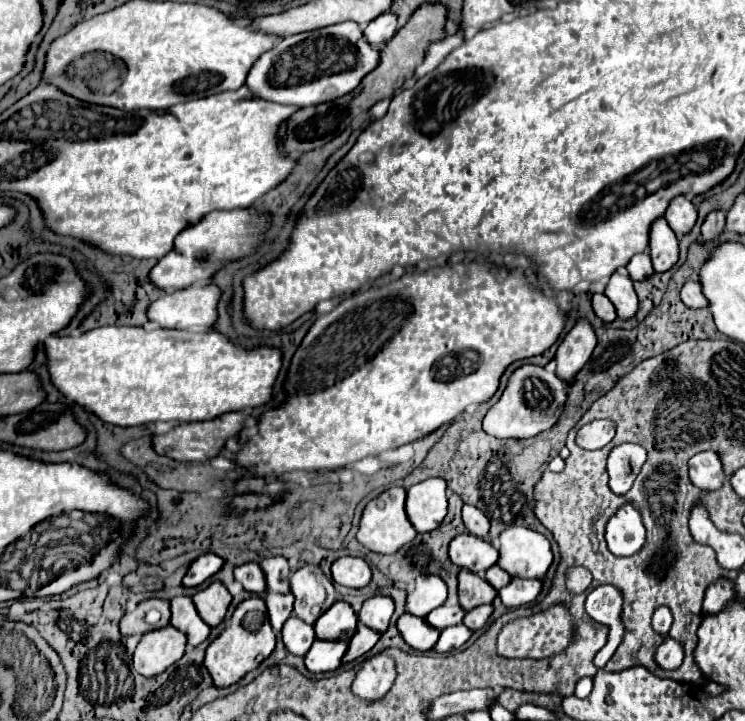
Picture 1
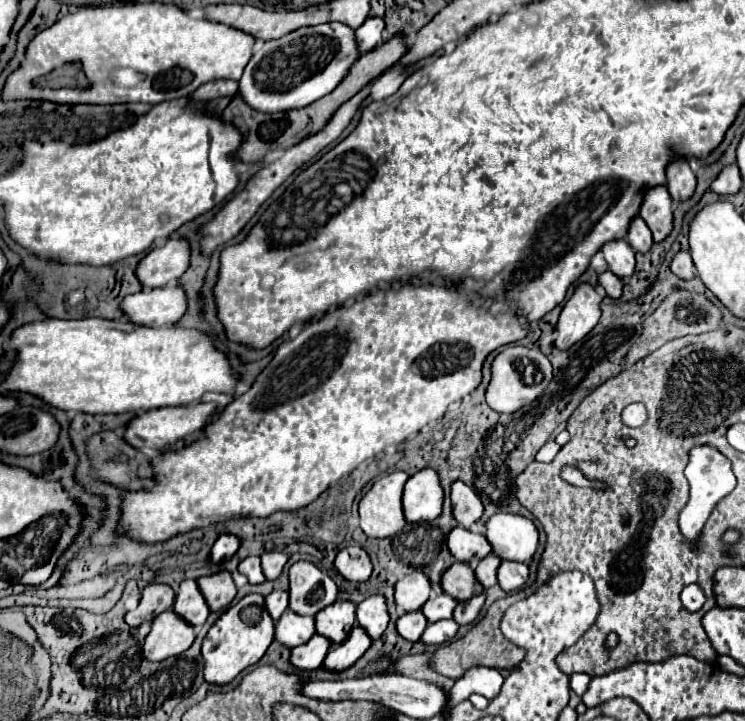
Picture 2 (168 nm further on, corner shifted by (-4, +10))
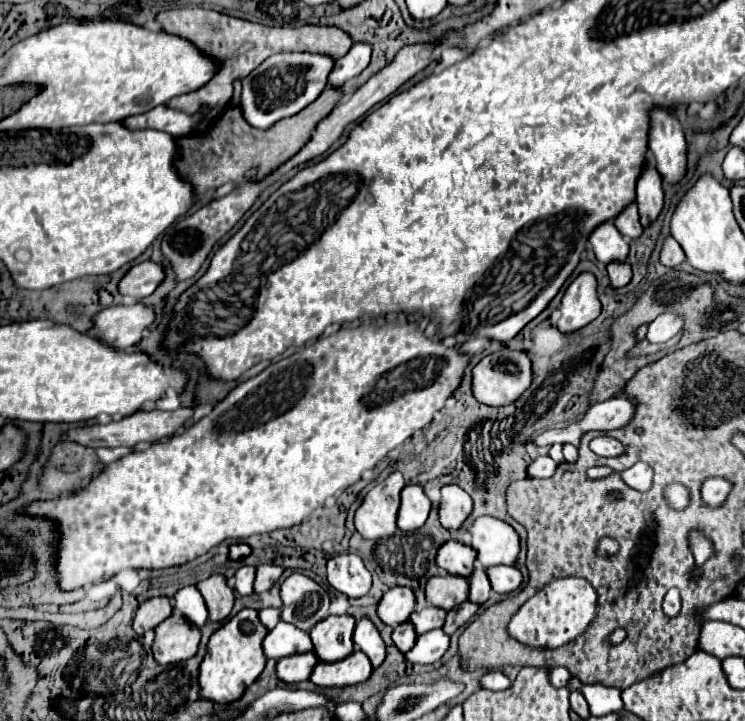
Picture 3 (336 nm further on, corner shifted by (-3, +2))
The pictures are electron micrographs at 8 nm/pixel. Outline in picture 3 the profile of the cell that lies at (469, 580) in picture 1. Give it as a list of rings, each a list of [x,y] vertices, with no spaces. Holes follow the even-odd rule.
[[[440,574],[426,584],[426,600],[442,610],[452,610],[468,600],[468,580],[462,576]]]

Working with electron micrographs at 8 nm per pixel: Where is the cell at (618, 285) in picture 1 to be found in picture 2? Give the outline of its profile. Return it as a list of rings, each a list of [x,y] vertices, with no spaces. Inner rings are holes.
[[[613,240],[613,242],[607,242],[603,248],[601,248],[607,264],[609,264],[609,270],[619,276],[621,280],[629,280],[635,272],[635,252],[633,248],[627,244],[627,240]]]

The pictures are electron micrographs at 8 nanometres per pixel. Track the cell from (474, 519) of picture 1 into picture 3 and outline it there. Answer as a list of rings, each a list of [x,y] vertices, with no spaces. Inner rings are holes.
[[[444,486],[440,500],[440,524],[458,530],[472,512],[472,498],[460,486]]]

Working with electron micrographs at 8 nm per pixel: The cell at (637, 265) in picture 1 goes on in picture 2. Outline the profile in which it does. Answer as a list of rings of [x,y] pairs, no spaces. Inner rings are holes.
[[[639,216],[631,222],[629,234],[627,234],[627,242],[629,242],[629,246],[631,246],[635,252],[639,252],[639,254],[647,254],[649,248],[653,246],[651,230],[649,230],[649,226],[647,226]]]

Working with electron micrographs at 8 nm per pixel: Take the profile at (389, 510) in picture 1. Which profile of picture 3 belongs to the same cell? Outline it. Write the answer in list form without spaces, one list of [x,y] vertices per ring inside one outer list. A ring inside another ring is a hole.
[[[392,472],[384,482],[374,486],[356,510],[356,530],[370,540],[390,538],[396,532],[396,512],[400,506],[400,490],[406,486],[400,472]]]

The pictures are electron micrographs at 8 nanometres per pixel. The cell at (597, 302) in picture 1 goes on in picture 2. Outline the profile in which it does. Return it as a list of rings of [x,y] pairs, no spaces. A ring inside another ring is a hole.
[[[607,270],[607,272],[603,272],[603,274],[599,276],[599,284],[605,288],[605,292],[607,292],[607,296],[609,296],[609,298],[613,298],[613,300],[621,298],[623,282],[621,282],[615,274],[611,274],[609,270]]]

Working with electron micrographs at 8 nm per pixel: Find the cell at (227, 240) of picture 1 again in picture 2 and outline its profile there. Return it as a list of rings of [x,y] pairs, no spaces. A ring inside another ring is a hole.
[[[169,238],[163,246],[153,248],[137,266],[137,278],[145,288],[159,288],[159,286],[169,286],[175,284],[189,268],[191,260],[191,244],[185,238]]]

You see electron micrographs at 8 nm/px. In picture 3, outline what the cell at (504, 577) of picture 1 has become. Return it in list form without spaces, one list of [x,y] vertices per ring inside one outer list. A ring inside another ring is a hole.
[[[478,566],[474,570],[474,574],[468,578],[468,584],[470,584],[470,592],[468,592],[468,600],[474,602],[474,604],[484,604],[488,598],[490,598],[490,580],[486,576],[486,570],[482,566]]]

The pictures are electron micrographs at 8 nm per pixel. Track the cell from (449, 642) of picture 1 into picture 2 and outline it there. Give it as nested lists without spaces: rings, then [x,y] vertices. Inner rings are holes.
[[[453,618],[451,620],[443,620],[443,622],[435,622],[435,624],[427,626],[427,630],[421,636],[421,642],[439,646],[439,644],[451,642],[455,638],[457,630],[459,630],[459,624]]]

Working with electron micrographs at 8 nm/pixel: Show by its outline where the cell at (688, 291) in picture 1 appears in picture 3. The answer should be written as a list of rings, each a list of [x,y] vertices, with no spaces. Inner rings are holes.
[[[668,236],[668,238],[664,238],[664,242],[662,242],[662,252],[660,252],[660,262],[664,264],[664,266],[668,266],[668,268],[674,268],[674,266],[678,266],[680,262],[684,262],[686,258],[684,258],[684,250],[680,250],[680,244],[672,238],[672,236]]]

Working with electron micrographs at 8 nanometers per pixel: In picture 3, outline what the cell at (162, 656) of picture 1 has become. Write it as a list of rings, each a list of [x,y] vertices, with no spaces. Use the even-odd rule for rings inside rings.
[[[174,610],[174,614],[156,628],[152,652],[158,664],[174,664],[192,658],[198,652],[198,644],[200,628],[192,622],[186,622],[186,618]]]

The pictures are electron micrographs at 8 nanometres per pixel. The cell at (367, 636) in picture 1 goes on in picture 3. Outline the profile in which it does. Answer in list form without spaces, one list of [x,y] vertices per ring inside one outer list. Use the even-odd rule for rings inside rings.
[[[354,652],[340,662],[318,662],[312,670],[310,680],[320,688],[342,688],[366,682],[372,674],[372,664],[362,652]]]

